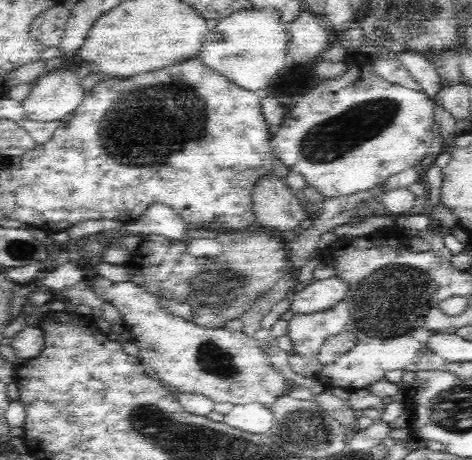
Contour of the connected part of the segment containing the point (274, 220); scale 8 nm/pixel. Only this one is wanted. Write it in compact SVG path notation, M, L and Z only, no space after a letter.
M274 171L256 181L253 211L256 226L265 226L277 232L299 230L300 222L307 218L295 193Z

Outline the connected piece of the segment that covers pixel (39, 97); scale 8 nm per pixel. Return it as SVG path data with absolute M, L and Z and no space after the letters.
M60 68L40 77L23 100L26 119L36 122L62 121L82 103L85 90L72 68Z

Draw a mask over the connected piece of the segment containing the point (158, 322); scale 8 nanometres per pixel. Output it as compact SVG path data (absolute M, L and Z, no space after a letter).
M100 273L86 279L103 302L111 302L120 312L126 330L140 350L139 359L147 374L176 394L203 394L215 403L260 403L270 408L272 402L288 392L289 382L272 367L268 353L260 349L255 336L224 327L198 326L174 316L165 310L162 296L144 290L134 280L112 282Z

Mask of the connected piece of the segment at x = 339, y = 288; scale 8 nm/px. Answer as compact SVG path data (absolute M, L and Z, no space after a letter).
M337 276L315 279L302 290L289 295L293 314L314 314L332 308L347 293L348 287Z

